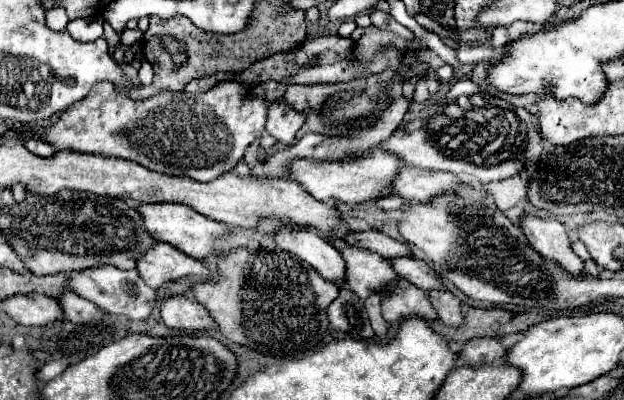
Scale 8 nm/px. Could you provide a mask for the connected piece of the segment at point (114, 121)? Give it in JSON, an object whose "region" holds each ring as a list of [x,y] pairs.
{"region":[[[232,80],[232,82],[220,82],[210,92],[198,96],[186,92],[162,92],[142,102],[134,102],[128,96],[116,92],[110,82],[100,82],[92,88],[86,100],[80,100],[70,110],[66,110],[56,124],[48,128],[32,128],[32,134],[46,138],[46,142],[54,144],[58,150],[68,148],[86,154],[126,158],[154,172],[166,172],[172,176],[190,176],[192,180],[198,182],[210,182],[222,176],[222,172],[234,170],[236,164],[242,160],[248,144],[252,144],[264,132],[268,106],[262,98],[244,100],[246,94],[248,90],[242,84],[236,84]]]}

